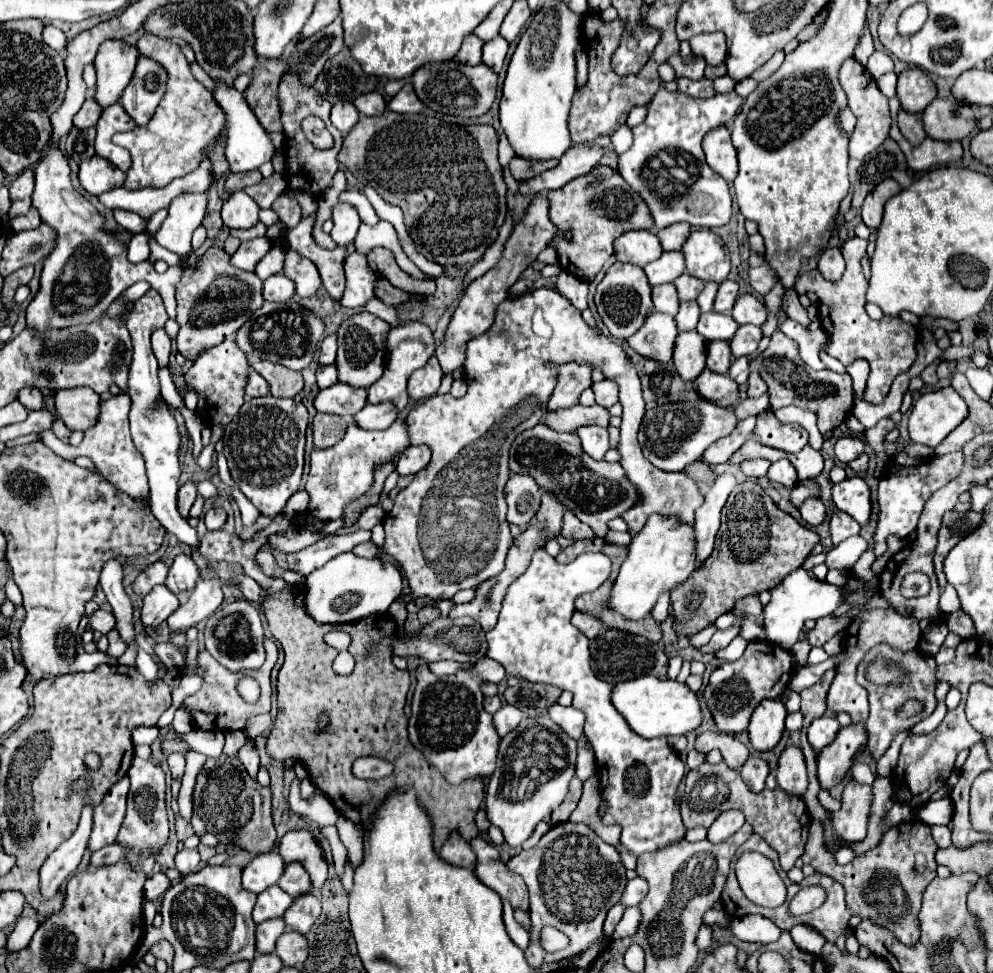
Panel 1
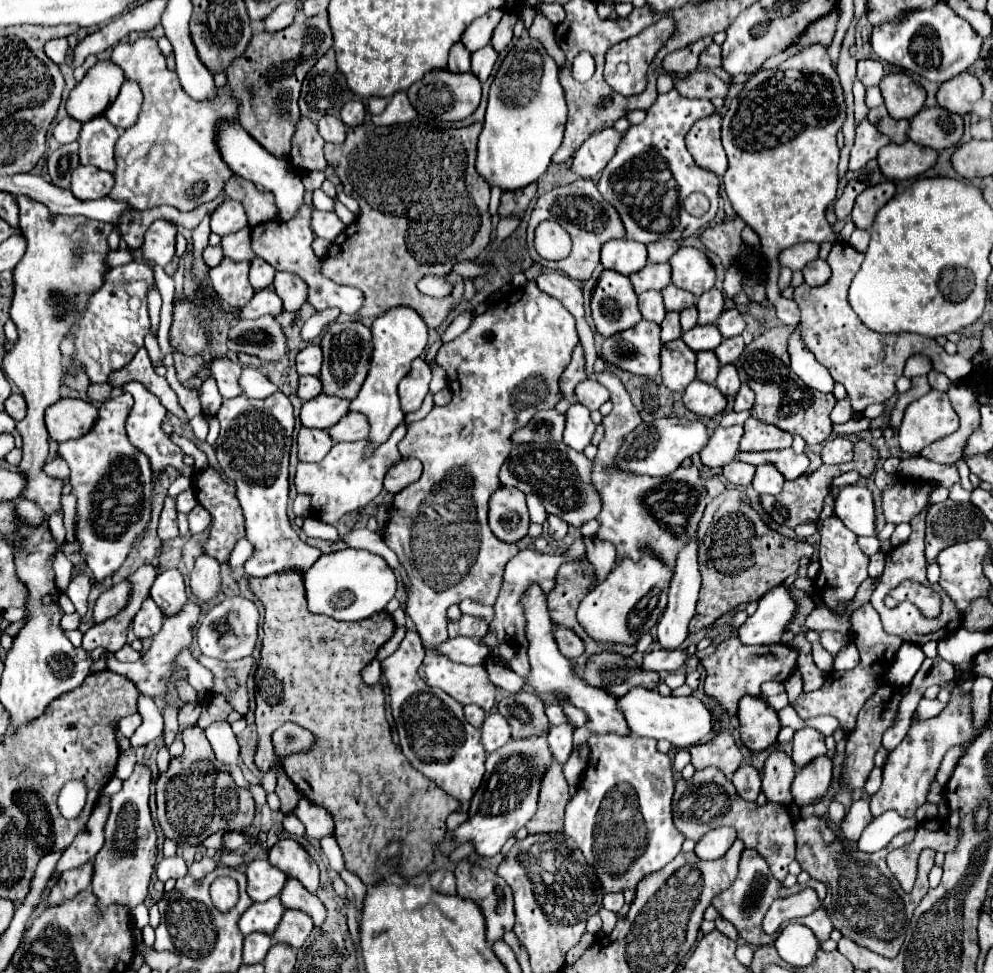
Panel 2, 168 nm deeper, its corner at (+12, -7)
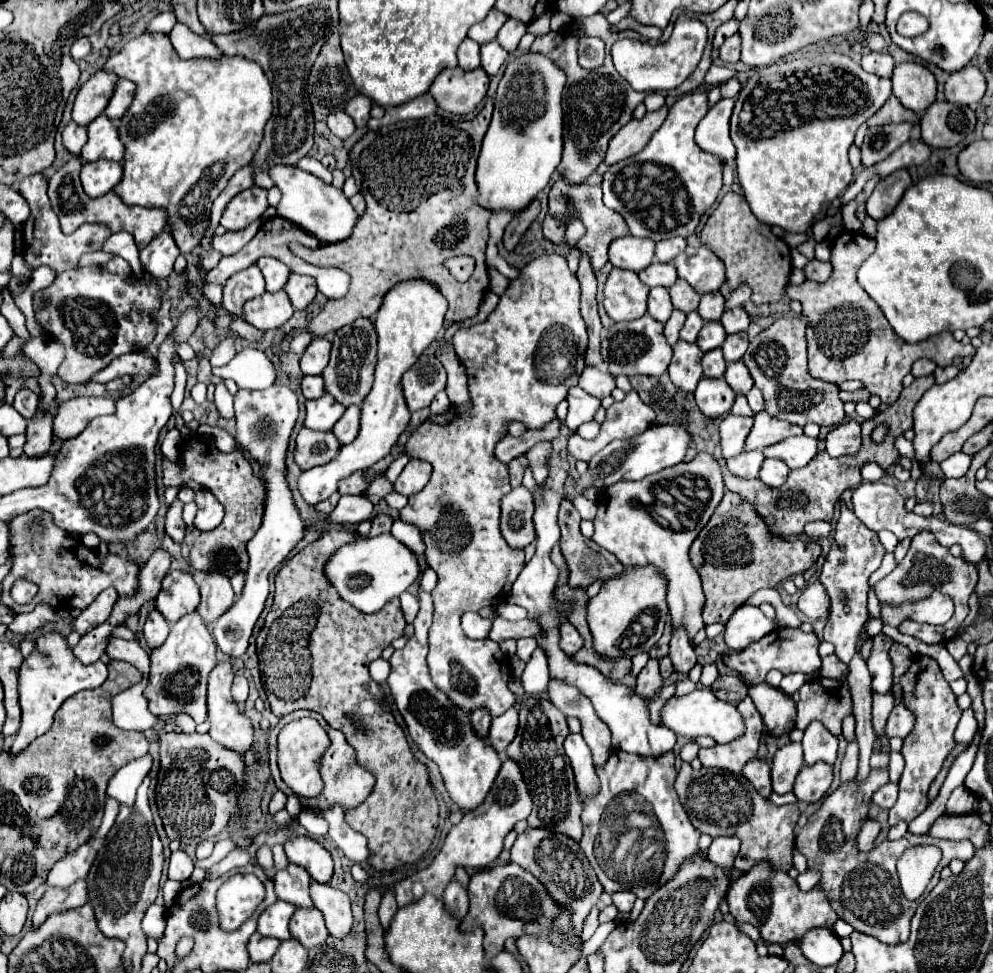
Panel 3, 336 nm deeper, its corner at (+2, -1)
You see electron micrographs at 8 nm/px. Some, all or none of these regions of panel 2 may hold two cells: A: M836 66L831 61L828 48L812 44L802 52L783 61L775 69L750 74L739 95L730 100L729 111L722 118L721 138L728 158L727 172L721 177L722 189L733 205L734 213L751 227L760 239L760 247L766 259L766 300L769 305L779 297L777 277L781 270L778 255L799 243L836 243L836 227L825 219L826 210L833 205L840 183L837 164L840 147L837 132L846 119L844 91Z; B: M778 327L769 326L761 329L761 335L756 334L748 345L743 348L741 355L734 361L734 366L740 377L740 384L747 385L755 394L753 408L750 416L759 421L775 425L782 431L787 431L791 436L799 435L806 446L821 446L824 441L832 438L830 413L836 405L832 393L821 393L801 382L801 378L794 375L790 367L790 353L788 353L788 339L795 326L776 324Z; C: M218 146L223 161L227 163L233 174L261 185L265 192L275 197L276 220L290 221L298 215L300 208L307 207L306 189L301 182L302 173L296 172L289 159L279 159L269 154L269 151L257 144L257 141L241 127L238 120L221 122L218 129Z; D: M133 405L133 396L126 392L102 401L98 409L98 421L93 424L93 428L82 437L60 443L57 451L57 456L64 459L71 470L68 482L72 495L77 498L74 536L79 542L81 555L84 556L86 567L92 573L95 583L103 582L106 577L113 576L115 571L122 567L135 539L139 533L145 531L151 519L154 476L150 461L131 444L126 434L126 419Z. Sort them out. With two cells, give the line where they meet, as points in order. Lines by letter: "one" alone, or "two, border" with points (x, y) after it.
A: one
B: one
C: one
D: one

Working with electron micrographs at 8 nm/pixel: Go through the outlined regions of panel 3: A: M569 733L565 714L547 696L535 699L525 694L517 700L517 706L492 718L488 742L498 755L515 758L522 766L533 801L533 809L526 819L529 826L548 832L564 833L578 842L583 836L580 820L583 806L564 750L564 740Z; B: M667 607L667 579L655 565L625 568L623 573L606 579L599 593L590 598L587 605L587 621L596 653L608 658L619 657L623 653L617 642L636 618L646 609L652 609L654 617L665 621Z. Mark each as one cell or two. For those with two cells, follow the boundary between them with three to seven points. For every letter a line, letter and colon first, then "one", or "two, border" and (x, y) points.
A: two, border (517, 706), (518, 723), (516, 733), (506, 747), (505, 755)
B: one

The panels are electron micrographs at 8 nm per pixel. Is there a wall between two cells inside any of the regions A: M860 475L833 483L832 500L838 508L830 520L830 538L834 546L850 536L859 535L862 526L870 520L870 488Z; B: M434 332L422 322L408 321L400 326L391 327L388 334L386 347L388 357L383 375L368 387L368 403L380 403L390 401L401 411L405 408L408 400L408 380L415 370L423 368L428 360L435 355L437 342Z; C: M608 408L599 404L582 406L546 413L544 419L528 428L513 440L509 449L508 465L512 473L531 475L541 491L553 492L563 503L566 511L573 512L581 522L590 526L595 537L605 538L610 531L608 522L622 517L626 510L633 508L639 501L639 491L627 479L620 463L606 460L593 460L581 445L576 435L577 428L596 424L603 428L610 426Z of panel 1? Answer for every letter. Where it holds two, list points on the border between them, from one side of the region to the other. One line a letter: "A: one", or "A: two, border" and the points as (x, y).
A: two, border (838, 510), (848, 513), (861, 527)
B: one
C: two, border (542, 420), (556, 431), (575, 433)

